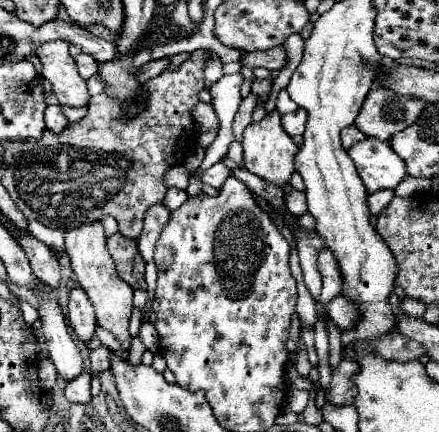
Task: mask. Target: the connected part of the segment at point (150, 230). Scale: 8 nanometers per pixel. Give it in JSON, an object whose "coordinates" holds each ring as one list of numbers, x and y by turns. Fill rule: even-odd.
{"coordinates":[[161,203,153,205,151,209,147,209,147,213,145,213,145,225,143,225,143,231,141,231,139,239,137,239,139,251,141,251,141,255,143,255,145,261,153,259,155,243,159,239,159,233,167,225,167,221,169,221,169,211]]}

